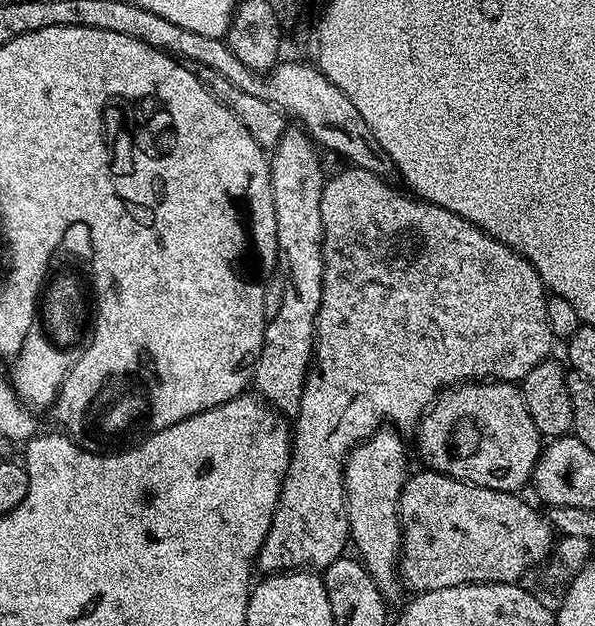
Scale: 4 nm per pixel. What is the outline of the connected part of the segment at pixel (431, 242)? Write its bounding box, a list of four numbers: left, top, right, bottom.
[258,167,554,575]

